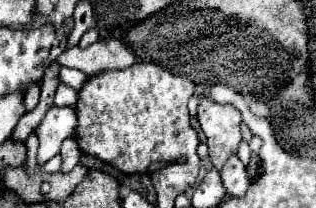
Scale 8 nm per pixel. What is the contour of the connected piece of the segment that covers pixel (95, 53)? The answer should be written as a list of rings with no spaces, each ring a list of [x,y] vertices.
[[[99,40],[89,48],[75,46],[73,52],[63,52],[56,60],[59,66],[69,66],[85,72],[87,76],[95,76],[103,70],[123,70],[137,62],[135,54],[121,44],[121,40]]]

